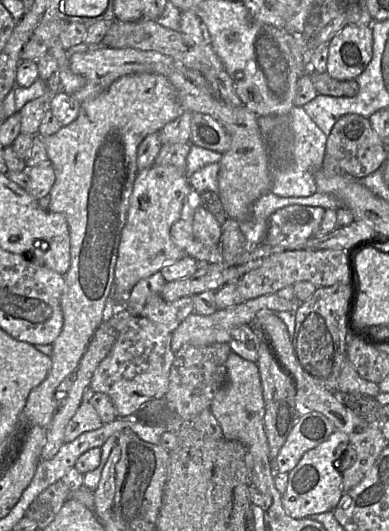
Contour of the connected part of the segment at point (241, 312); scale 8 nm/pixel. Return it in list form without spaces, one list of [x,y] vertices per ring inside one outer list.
[[[268,294],[255,299],[248,300],[241,304],[233,305],[231,307],[217,309],[215,312],[207,316],[192,313],[172,333],[172,352],[175,354],[185,345],[207,346],[214,343],[228,343],[230,330],[233,327],[241,324],[252,325],[255,315],[260,310],[270,310],[273,312],[295,312],[301,303],[302,302],[297,299],[285,300],[278,297],[276,294]]]

